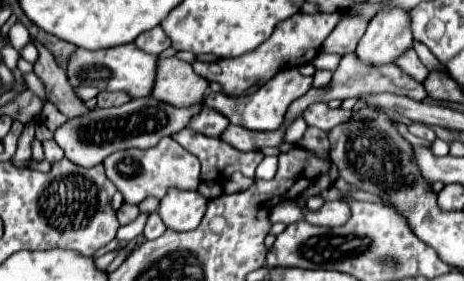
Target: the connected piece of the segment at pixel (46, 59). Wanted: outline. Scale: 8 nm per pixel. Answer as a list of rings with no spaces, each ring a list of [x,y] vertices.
[[[33,40],[33,44],[39,50],[39,58],[33,64],[35,74],[45,84],[45,92],[47,92],[49,102],[53,102],[59,108],[59,112],[65,114],[67,118],[77,118],[81,114],[91,112],[93,108],[87,108],[85,102],[75,94],[73,86],[67,82],[65,70],[55,62],[53,54],[49,50],[45,50],[45,46],[41,46],[37,40]]]

